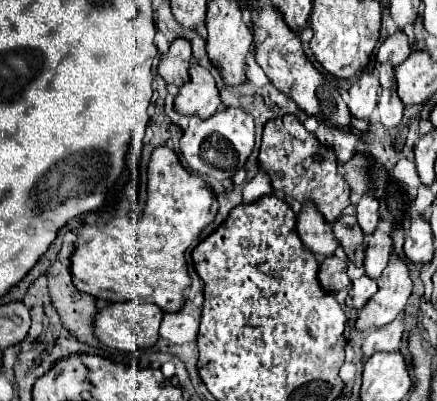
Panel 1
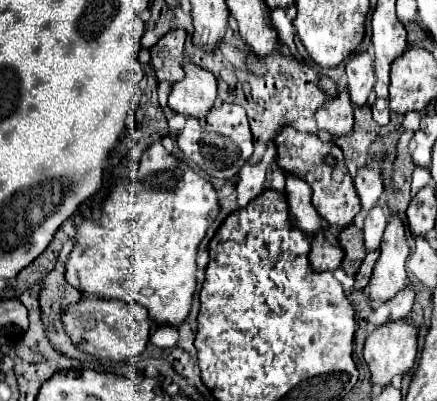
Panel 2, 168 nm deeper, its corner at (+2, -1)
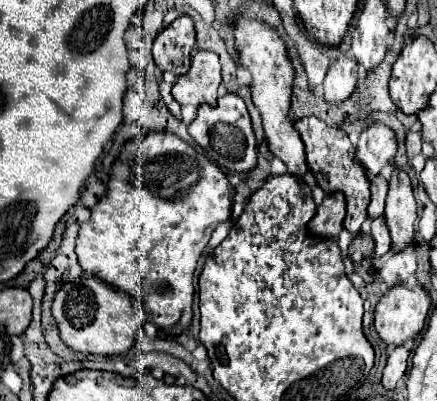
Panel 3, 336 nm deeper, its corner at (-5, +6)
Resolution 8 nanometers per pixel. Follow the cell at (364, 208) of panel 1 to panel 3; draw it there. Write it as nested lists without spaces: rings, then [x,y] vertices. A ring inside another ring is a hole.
[[[371,124],[359,138],[355,158],[365,168],[367,176],[373,178],[381,172],[381,168],[391,166],[397,154],[397,136],[385,124]]]

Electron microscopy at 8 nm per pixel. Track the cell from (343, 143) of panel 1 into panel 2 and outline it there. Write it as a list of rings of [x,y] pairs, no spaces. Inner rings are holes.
[[[338,87],[336,97],[326,99],[324,107],[316,111],[314,119],[318,123],[318,131],[326,131],[330,135],[346,135],[352,131],[352,101],[348,99],[348,89]]]

